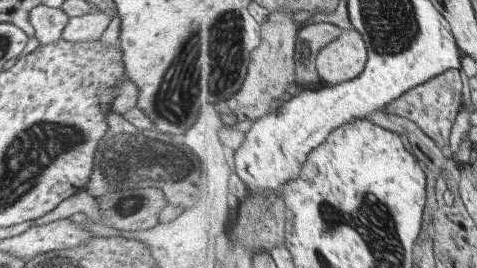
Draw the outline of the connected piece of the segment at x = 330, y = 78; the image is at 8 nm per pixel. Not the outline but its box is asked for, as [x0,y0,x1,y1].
[318,27,370,85]

